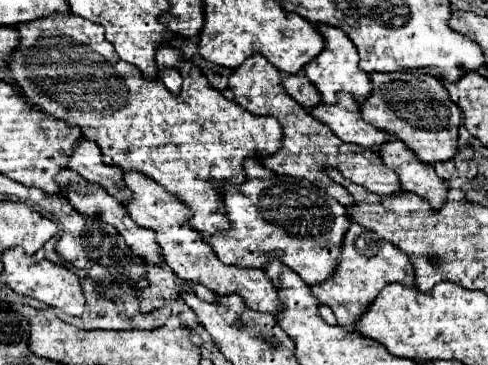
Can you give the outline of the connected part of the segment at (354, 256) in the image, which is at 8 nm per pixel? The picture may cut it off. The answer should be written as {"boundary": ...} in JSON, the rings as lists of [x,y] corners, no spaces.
{"boundary":[[[352,224],[350,230],[346,232],[344,246],[342,246],[342,258],[340,258],[340,264],[338,264],[334,276],[330,280],[326,280],[324,284],[312,286],[312,294],[320,300],[320,304],[326,304],[334,310],[338,324],[344,330],[358,332],[356,324],[358,324],[360,316],[368,310],[370,302],[380,294],[380,290],[392,282],[398,282],[408,288],[416,288],[414,268],[412,268],[410,258],[400,248],[396,248],[388,240],[382,240],[372,230]]]}

